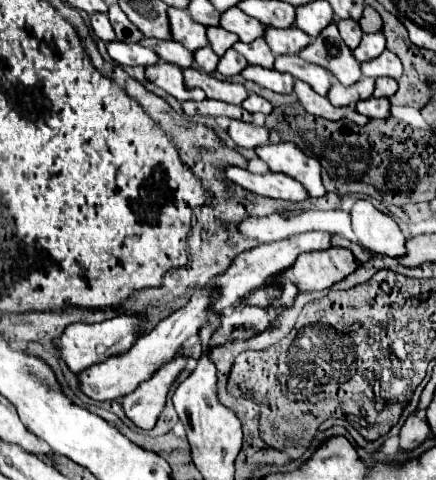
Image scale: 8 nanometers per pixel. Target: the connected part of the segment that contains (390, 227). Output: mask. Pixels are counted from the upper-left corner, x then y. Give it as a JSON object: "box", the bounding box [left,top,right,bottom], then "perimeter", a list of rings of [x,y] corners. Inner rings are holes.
{"box":[352,200,406,256],"perimeter":[[[358,200],[352,210],[352,230],[366,250],[382,256],[404,256],[406,236],[400,232],[394,218],[376,210],[370,200]]]}

